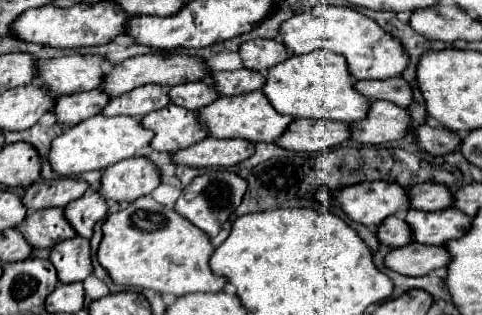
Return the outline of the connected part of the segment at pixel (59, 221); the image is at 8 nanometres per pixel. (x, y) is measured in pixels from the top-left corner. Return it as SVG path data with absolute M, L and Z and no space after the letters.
M47 208L31 212L23 224L19 224L19 232L31 242L33 248L51 248L55 242L63 242L75 238L77 232L65 218L63 208Z

